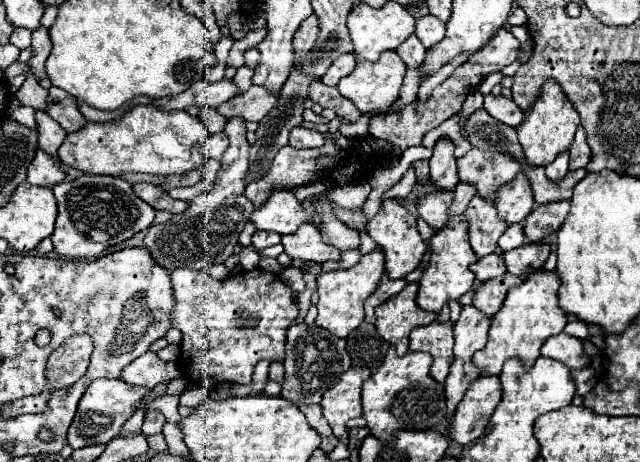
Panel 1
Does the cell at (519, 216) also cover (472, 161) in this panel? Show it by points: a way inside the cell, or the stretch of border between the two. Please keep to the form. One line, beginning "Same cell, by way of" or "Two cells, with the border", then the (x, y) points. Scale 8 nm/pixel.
Two cells, with the border (491, 201), (493, 201), (496, 198), (497, 190), (504, 183), (510, 182), (513, 178), (515, 178), (515, 176), (520, 171), (522, 171)

